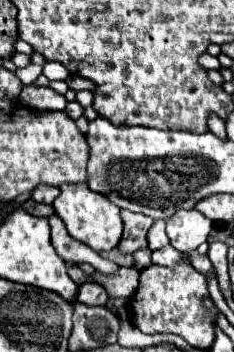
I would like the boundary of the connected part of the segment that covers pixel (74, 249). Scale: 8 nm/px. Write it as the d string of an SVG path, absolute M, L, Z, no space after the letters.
M52 215L50 219L50 227L52 227L52 245L56 249L56 253L66 261L66 263L90 263L96 271L104 273L104 275L112 275L116 273L120 267L114 261L108 261L104 257L100 257L96 251L92 251L88 245L76 241L66 225L62 223L62 219L58 215Z

